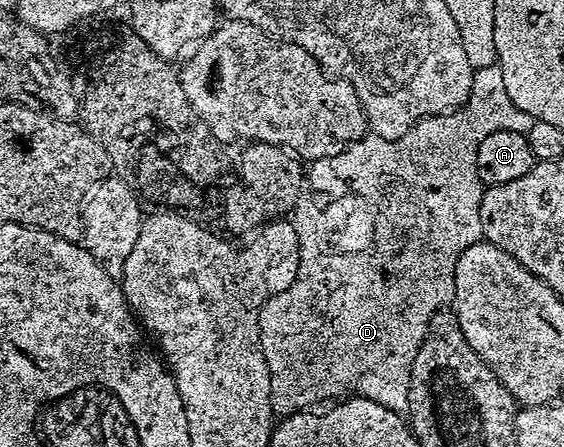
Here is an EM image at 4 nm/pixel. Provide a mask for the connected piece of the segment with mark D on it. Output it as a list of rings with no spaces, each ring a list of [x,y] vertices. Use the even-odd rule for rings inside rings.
[[[499,66],[481,67],[473,74],[471,92],[469,93],[466,103],[464,103],[462,107],[450,113],[430,115],[428,119],[423,119],[417,125],[413,125],[413,129],[409,129],[409,133],[405,133],[405,137],[401,137],[400,139],[383,139],[380,135],[368,133],[364,135],[363,138],[358,139],[355,143],[350,143],[341,153],[333,153],[333,157],[321,157],[320,159],[310,160],[309,166],[305,171],[305,186],[301,192],[297,210],[293,215],[293,222],[297,229],[297,237],[299,238],[299,268],[297,269],[297,277],[293,281],[293,285],[289,285],[289,289],[285,289],[285,293],[277,293],[277,297],[273,297],[264,305],[261,309],[261,317],[259,318],[259,340],[261,341],[261,349],[263,350],[263,356],[265,357],[265,365],[269,369],[269,377],[271,378],[271,405],[280,416],[286,417],[288,415],[294,415],[297,411],[305,411],[314,408],[313,405],[318,399],[332,398],[331,400],[334,400],[336,397],[343,397],[348,393],[355,392],[358,392],[364,399],[372,399],[373,401],[380,403],[385,409],[389,409],[390,411],[398,411],[400,413],[406,412],[407,402],[409,401],[409,377],[411,376],[411,370],[413,369],[413,357],[417,357],[417,349],[421,349],[421,345],[425,341],[427,330],[431,324],[431,318],[434,315],[438,315],[441,309],[446,308],[448,304],[454,300],[455,274],[457,273],[457,261],[461,257],[461,253],[469,245],[478,243],[483,239],[481,223],[471,223],[471,219],[467,219],[467,207],[459,207],[459,211],[463,211],[463,215],[459,215],[459,219],[447,221],[445,213],[437,213],[439,207],[435,207],[435,211],[431,209],[429,189],[421,189],[421,187],[471,187],[471,195],[483,195],[485,184],[479,180],[479,174],[477,173],[477,149],[479,148],[479,143],[485,141],[485,137],[489,137],[489,133],[497,133],[498,131],[522,131],[525,133],[534,125],[535,121],[536,120],[532,115],[525,113],[521,109],[517,109],[517,105],[513,105],[513,100],[509,98],[509,93],[505,90],[505,77],[501,73]]]

